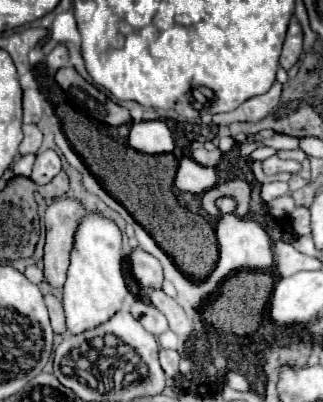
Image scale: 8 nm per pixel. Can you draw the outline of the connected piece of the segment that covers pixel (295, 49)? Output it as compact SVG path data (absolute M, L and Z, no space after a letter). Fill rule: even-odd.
M294 16L290 20L290 26L288 26L284 50L282 50L282 56L280 56L280 66L290 70L298 62L300 54L302 54L302 26L300 26L300 22Z

